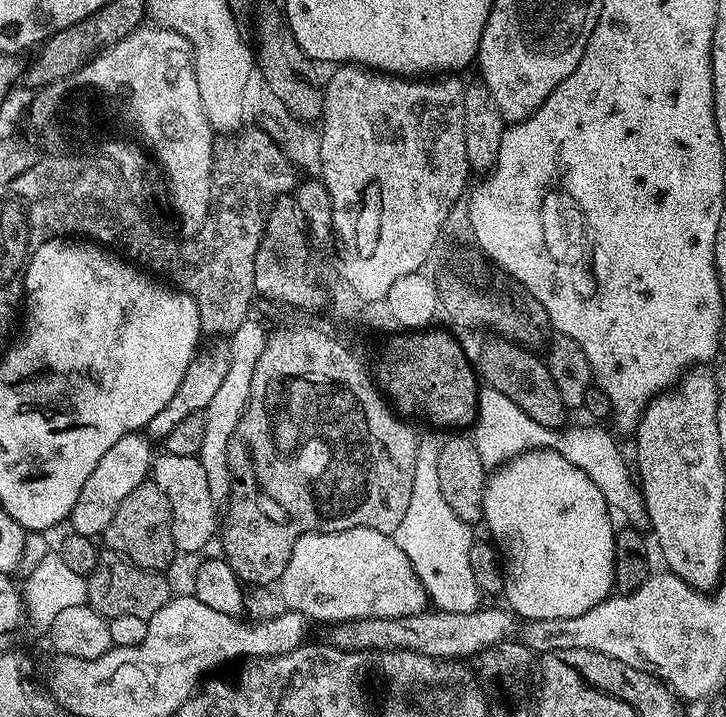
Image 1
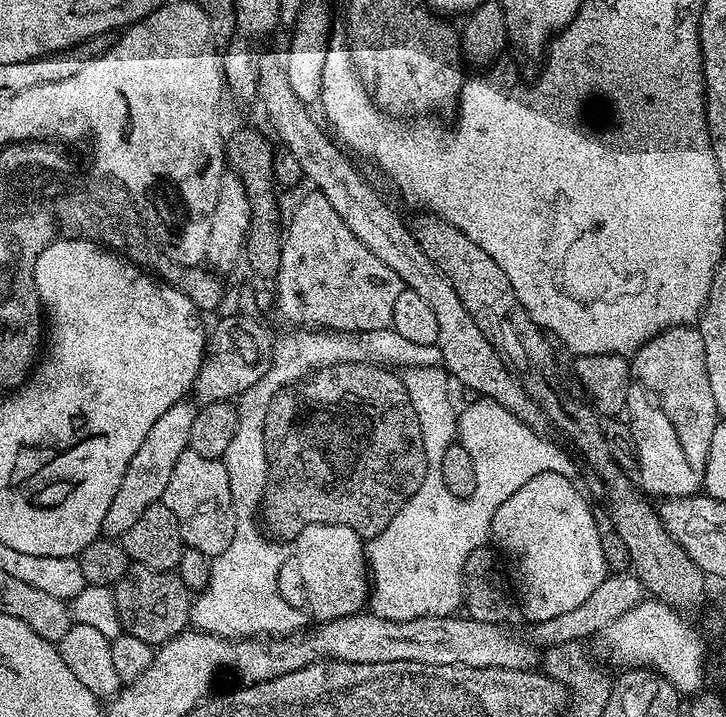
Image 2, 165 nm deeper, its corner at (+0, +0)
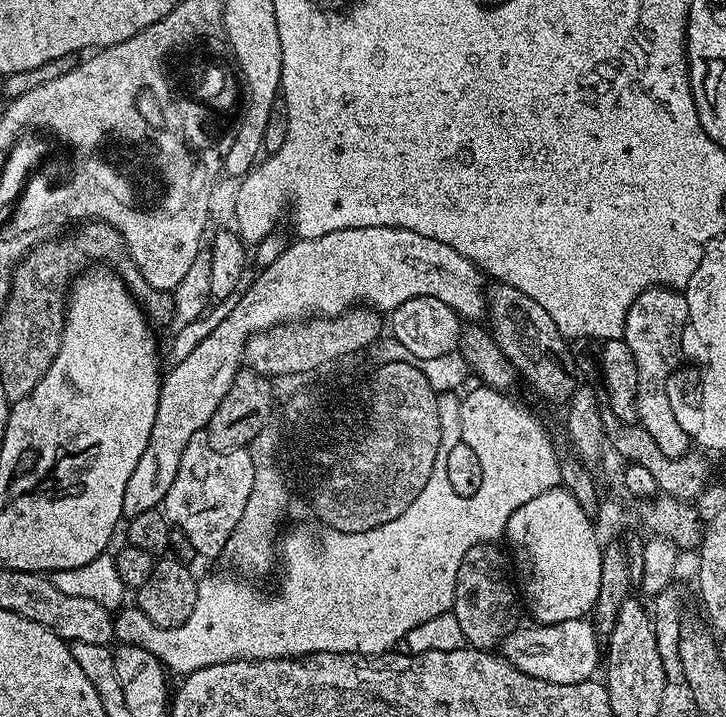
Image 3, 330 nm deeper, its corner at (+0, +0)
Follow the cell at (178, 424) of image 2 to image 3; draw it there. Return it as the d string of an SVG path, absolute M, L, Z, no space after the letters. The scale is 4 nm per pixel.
M366 226L334 230L334 234L322 234L322 238L296 238L287 245L280 257L256 275L256 281L241 291L238 306L185 359L173 363L169 372L167 369L160 383L158 414L154 418L154 430L150 430L150 442L142 458L138 458L138 466L134 466L134 474L130 474L130 482L126 482L126 494L122 494L125 517L146 514L146 510L163 505L166 490L170 490L174 474L178 474L186 442L190 442L196 432L207 429L214 410L218 410L218 402L226 398L226 390L230 390L234 378L242 371L244 351L253 332L266 332L280 324L295 324L309 318L341 316L349 308L357 306L367 306L381 314L391 314L395 308L402 306L402 302L419 296L446 302L446 306L453 308L457 316L468 322L483 321L488 311L484 284L486 276L475 262L458 254L454 246L446 246L446 242L434 242L434 238L426 238L426 234L418 234L409 228Z

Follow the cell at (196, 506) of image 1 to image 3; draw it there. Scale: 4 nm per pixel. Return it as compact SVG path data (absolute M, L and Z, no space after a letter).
M207 431L196 432L186 450L174 483L166 490L162 511L168 523L185 532L194 546L197 557L216 556L229 547L238 522L242 522L242 510L254 490L254 462L248 448L235 448L229 452L218 450L208 440Z

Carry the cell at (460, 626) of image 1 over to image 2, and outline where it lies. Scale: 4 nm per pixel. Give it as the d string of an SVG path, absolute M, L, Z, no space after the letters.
M635 571L612 572L605 575L604 581L598 586L598 590L594 590L594 594L590 594L590 598L586 598L586 602L574 606L574 610L566 610L566 614L557 614L555 618L535 621L531 625L531 639L540 646L565 644L575 640L587 641L587 636L592 636L595 632L596 635L603 633L606 625L622 618L622 614L626 614L626 610L638 606L641 600L645 599L645 596L645 586Z

